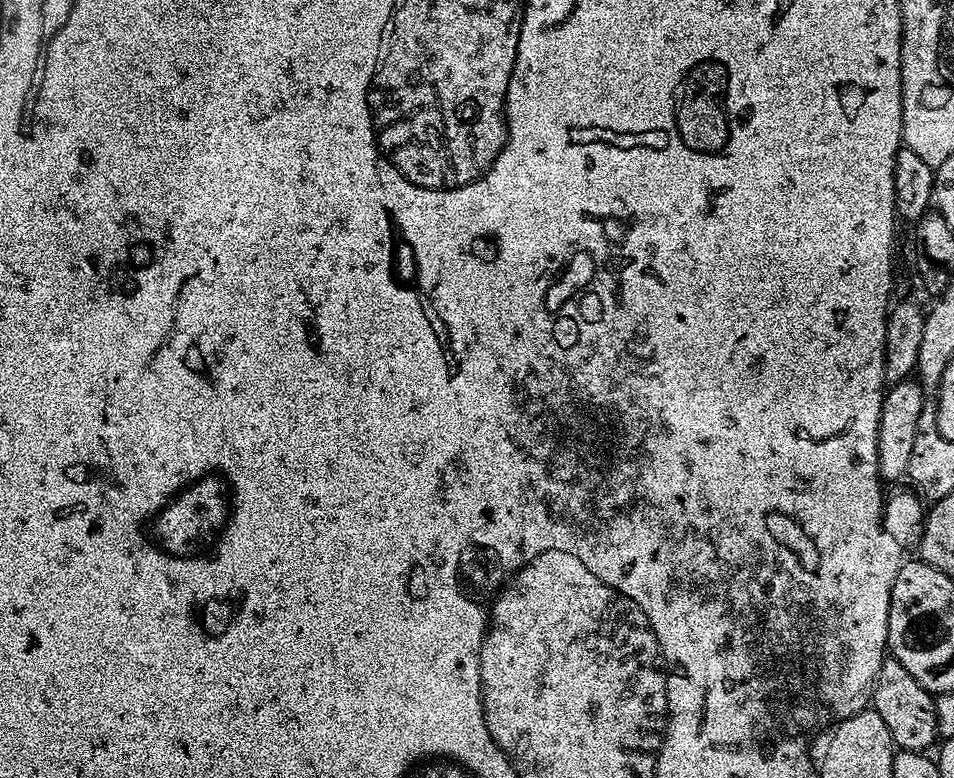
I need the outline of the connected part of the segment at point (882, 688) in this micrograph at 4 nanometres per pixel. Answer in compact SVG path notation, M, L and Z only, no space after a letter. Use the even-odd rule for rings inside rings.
M886 658L878 670L876 684L872 687L871 707L882 714L886 730L890 730L892 743L897 749L905 752L924 752L938 740L936 723L936 701L933 693L918 683L902 666L902 662Z

